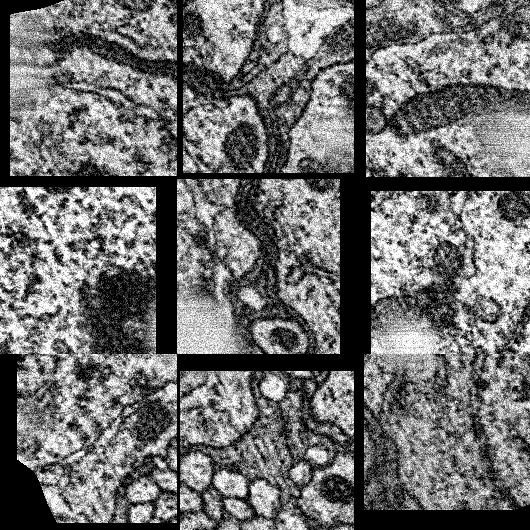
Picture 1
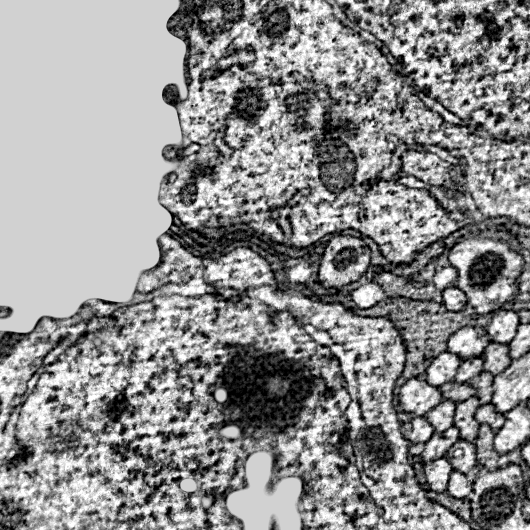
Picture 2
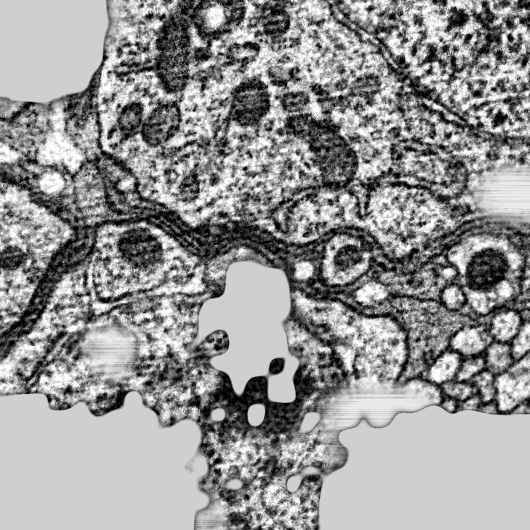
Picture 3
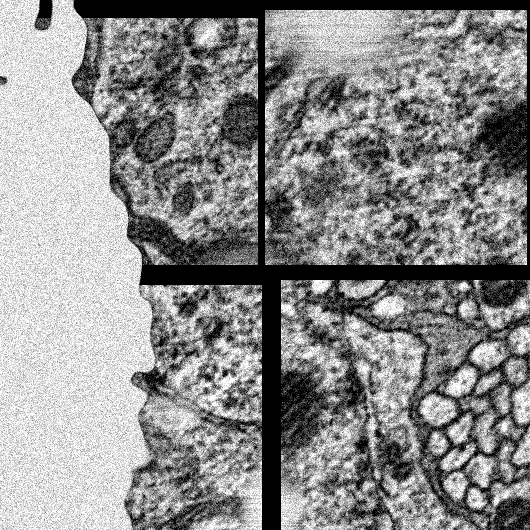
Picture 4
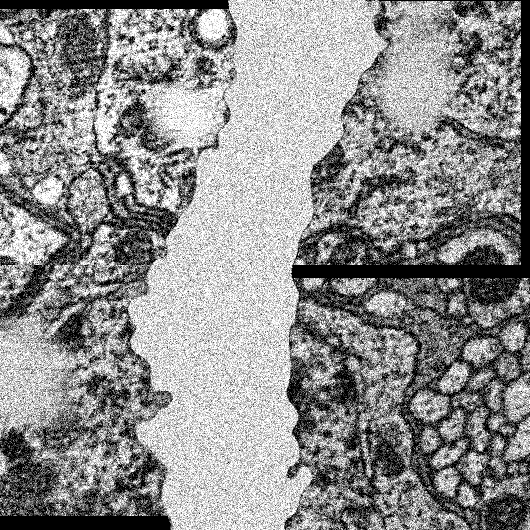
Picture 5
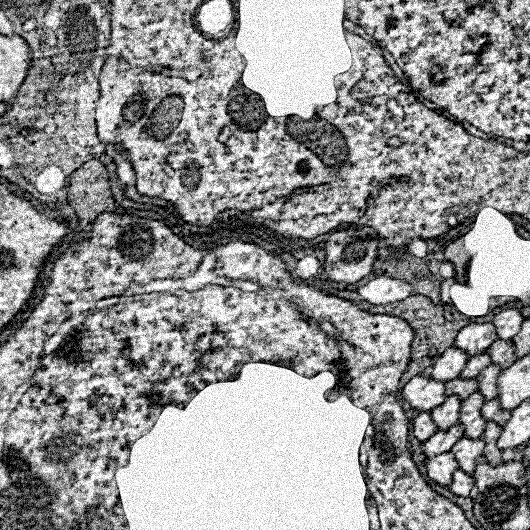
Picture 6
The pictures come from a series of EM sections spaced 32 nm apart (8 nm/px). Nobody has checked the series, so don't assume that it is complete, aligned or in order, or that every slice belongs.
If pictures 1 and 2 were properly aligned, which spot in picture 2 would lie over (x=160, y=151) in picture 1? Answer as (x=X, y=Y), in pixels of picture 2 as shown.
(x=120, y=334)

